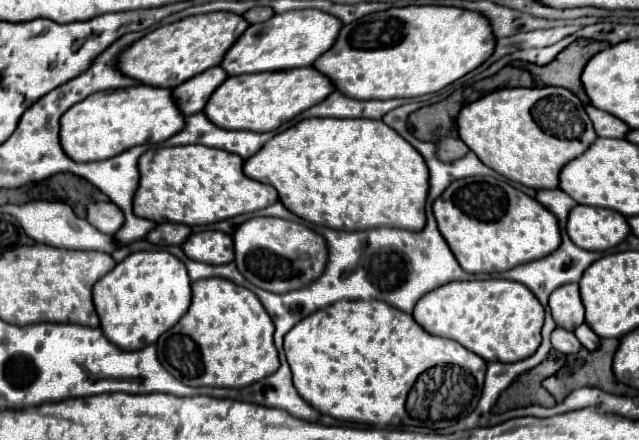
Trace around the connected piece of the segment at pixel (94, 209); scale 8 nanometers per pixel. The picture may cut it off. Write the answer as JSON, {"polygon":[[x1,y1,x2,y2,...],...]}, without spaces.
{"polygon":[[97,202,87,206,87,220,105,234,115,234,123,224,123,212,113,202]]}

